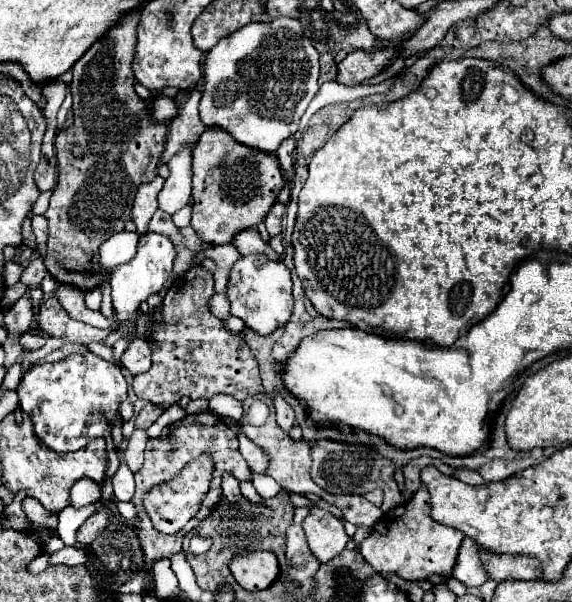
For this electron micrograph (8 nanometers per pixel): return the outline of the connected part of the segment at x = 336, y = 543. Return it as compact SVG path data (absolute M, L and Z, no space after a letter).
M320 507L310 509L308 517L302 521L302 527L308 537L308 547L320 563L332 561L350 541L342 521Z

